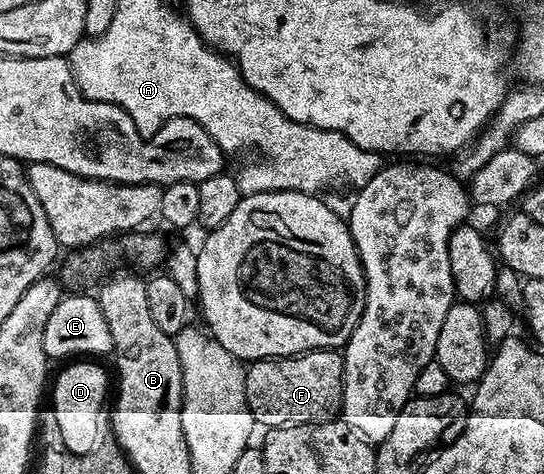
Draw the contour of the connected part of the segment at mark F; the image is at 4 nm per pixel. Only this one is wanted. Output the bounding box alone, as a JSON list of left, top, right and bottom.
[245,349,345,428]

